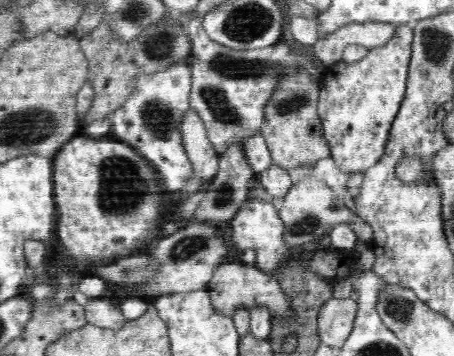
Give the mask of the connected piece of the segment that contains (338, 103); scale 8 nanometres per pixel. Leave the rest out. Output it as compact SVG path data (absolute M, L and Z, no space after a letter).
M406 23L398 24L388 43L368 49L368 52L361 59L354 60L352 63L340 60L338 63L324 67L318 80L320 91L317 110L324 130L324 137L330 146L331 156L340 171L348 175L350 173L365 173L384 153L394 118L399 113L405 96L414 41L414 26Z

